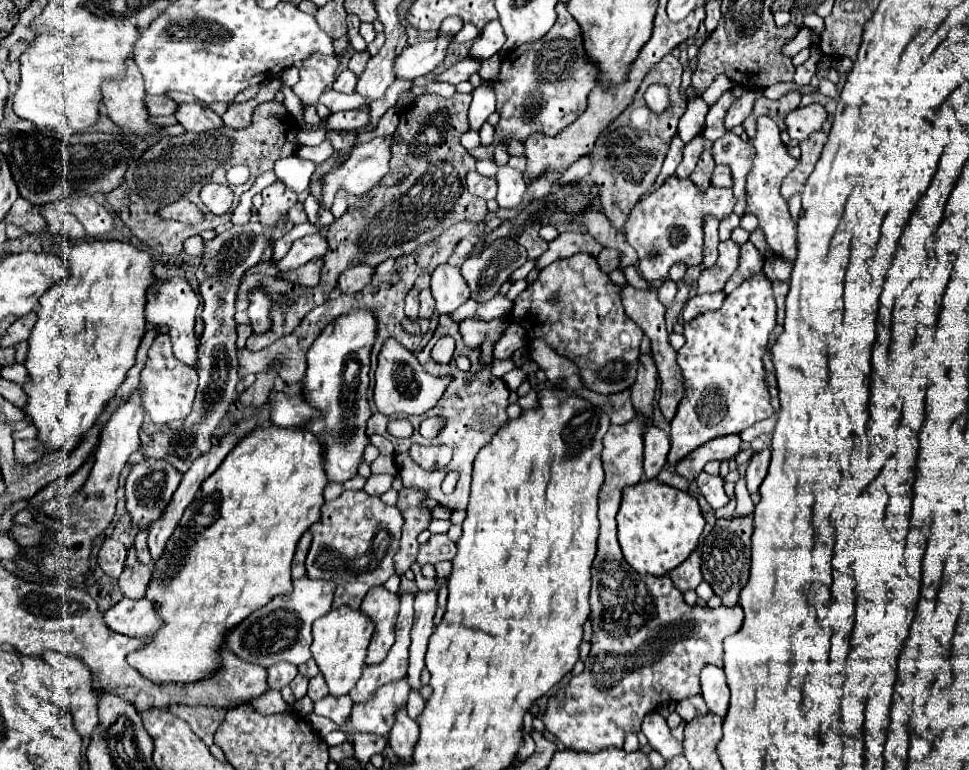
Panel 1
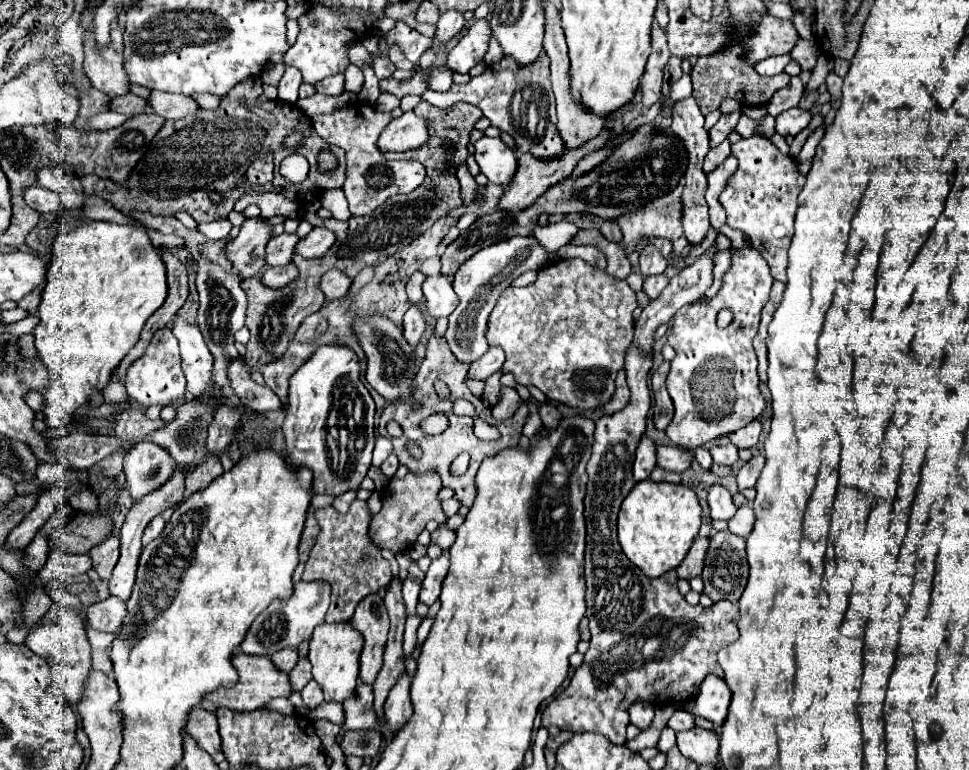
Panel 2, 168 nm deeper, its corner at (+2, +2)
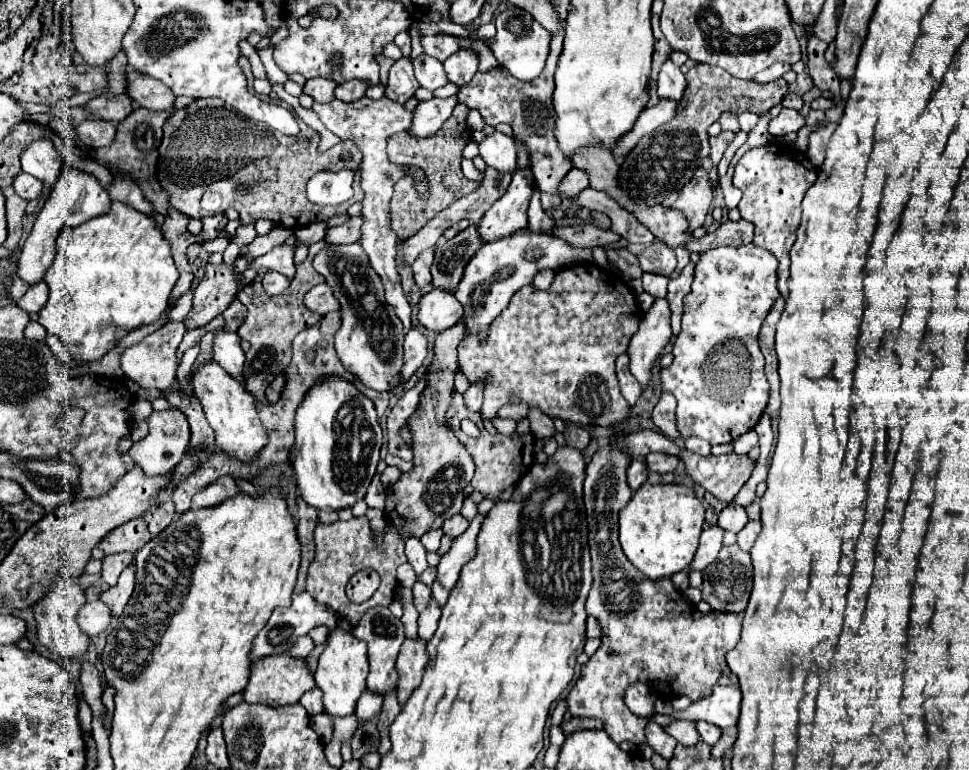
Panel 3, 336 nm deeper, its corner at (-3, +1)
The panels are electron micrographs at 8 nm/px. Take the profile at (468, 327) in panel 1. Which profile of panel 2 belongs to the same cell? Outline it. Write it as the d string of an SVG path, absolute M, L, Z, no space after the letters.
M515 235L477 251L469 261L465 261L465 265L461 265L453 279L453 289L459 295L461 303L449 315L449 329L445 333L447 345L459 363L473 363L487 353L487 319L503 289L507 289L513 283L513 279L517 279L521 273L529 269L543 269L555 263L557 259L559 257L555 253L547 253L533 235Z

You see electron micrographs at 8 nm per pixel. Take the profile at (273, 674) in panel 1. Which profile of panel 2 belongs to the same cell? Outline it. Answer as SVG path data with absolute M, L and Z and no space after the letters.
M279 649L277 653L271 655L271 659L281 671L291 671L299 659L299 651L297 649Z

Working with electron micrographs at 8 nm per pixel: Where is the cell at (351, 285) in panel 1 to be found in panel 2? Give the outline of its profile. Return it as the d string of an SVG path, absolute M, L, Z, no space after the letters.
M337 269L327 271L327 273L321 277L321 281L319 281L319 289L323 291L323 295L325 295L327 301L345 297L347 291L349 291L349 287L351 287L351 279L349 279L345 273L337 271Z

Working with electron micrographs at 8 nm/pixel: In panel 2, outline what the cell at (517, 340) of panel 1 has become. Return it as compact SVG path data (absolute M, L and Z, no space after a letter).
M489 347L489 351L481 359L471 363L467 377L477 379L477 381L487 381L487 377L491 377L493 373L497 373L501 369L503 361L505 361L505 353L501 349Z

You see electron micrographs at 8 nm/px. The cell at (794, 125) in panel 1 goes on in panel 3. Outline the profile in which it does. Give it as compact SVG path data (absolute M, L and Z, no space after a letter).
M782 108L782 112L770 120L770 134L772 136L786 136L790 132L798 132L806 124L804 116L798 110Z

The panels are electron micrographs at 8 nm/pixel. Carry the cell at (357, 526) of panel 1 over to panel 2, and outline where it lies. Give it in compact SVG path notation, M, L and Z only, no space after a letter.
M355 499L347 515L339 515L333 507L317 509L315 519L319 523L319 535L305 563L303 579L325 581L331 585L331 607L325 619L327 623L349 623L357 603L363 597L377 593L393 579L389 561L381 557L379 547L367 537L371 517L365 501Z

